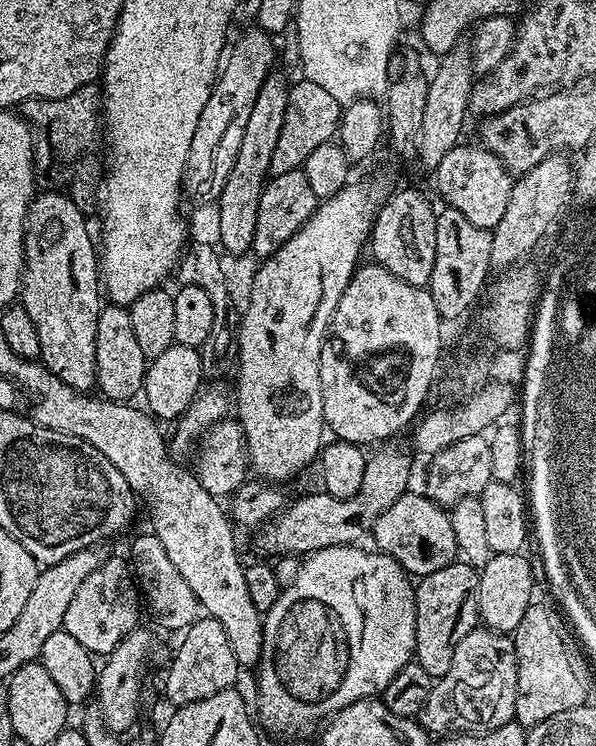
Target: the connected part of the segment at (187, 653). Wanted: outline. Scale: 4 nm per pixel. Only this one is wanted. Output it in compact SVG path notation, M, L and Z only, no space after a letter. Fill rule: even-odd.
M207 614L201 615L180 637L180 645L168 664L168 677L164 680L164 696L172 706L210 698L210 694L218 694L218 690L226 690L237 683L235 680L242 666L230 650L230 640L226 638L226 630L222 630L222 622Z

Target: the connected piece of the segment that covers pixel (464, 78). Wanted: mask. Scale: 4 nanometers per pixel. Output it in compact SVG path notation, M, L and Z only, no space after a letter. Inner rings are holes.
M464 46L451 48L439 57L440 69L431 73L426 94L426 111L422 114L422 134L416 147L416 156L420 164L428 170L435 170L438 162L450 154L461 143L460 131L464 128L464 119L469 119L468 99L472 93L474 73L471 69L472 57Z

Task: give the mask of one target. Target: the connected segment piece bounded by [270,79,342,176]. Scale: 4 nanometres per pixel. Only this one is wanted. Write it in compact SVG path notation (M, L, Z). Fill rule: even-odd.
M305 79L291 85L282 138L278 138L278 146L274 146L274 158L270 158L271 175L277 176L286 174L286 170L303 168L306 158L310 158L310 153L316 147L329 143L337 135L341 111L342 105L322 86L318 86L318 82Z

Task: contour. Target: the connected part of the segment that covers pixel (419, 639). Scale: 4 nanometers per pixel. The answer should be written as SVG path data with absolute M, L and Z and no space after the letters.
M453 562L450 566L442 566L442 570L434 570L434 574L419 577L416 589L416 651L415 663L426 670L433 678L438 678L450 670L450 658L454 658L454 646L466 638L466 634L477 627L478 609L476 606L476 589L480 586L477 569L465 562Z

